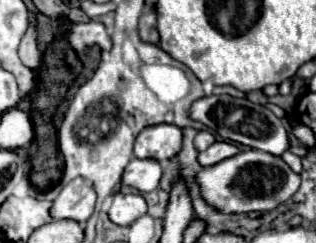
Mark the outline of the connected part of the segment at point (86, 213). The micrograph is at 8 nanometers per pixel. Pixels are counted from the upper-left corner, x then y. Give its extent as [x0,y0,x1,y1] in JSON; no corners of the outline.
[52,178,96,224]

